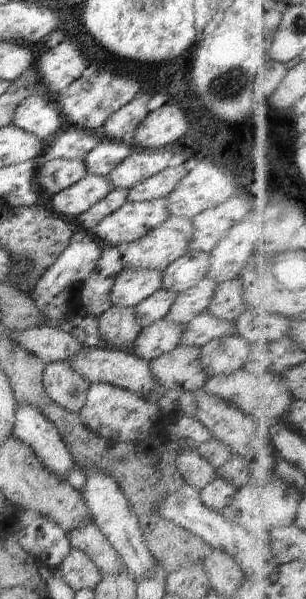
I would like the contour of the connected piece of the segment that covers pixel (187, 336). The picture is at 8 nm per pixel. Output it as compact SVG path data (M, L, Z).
M208 311L197 314L184 326L180 345L203 347L207 342L218 341L222 337L234 335L234 323L212 316Z

